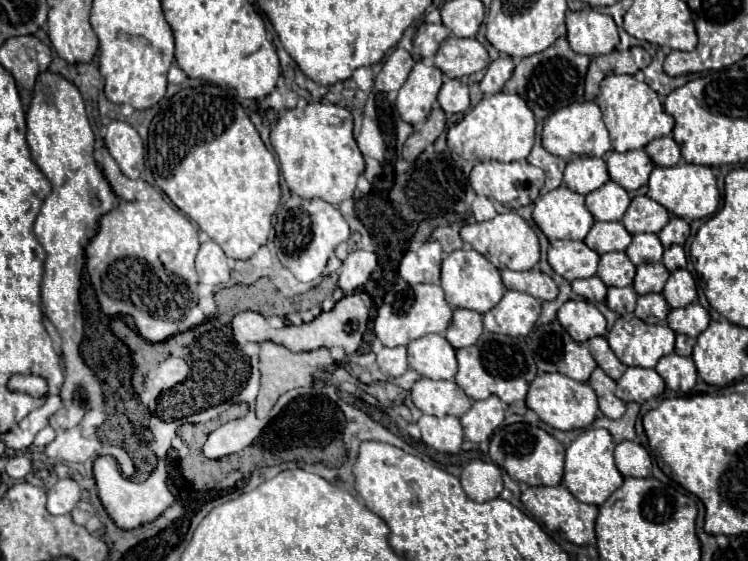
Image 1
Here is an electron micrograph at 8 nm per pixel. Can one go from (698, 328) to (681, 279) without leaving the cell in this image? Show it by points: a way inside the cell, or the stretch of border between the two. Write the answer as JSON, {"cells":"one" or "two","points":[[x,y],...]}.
{"cells":"two","points":[[671,309],[688,306],[688,304],[697,301]]}

